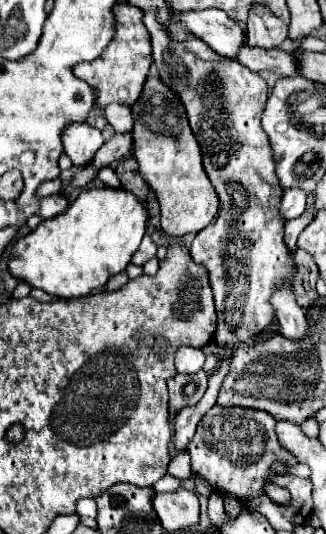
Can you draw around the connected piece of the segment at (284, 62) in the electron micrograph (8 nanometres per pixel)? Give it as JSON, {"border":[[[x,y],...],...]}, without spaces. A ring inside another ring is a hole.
{"border":[[[242,45],[238,49],[238,55],[236,59],[246,65],[250,71],[274,71],[278,75],[284,75],[284,77],[292,77],[292,75],[298,75],[296,71],[296,61],[294,61],[294,55],[292,53],[286,53],[278,47],[274,49],[262,49],[262,47],[250,47],[250,45]]]}

